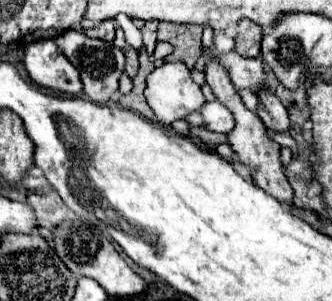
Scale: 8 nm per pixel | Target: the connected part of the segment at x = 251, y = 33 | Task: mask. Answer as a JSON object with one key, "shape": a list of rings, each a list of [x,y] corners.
{"shape":[[[242,19],[238,23],[236,53],[244,55],[244,57],[258,57],[258,53],[260,53],[260,39],[262,39],[262,27],[252,23],[250,19]]]}

